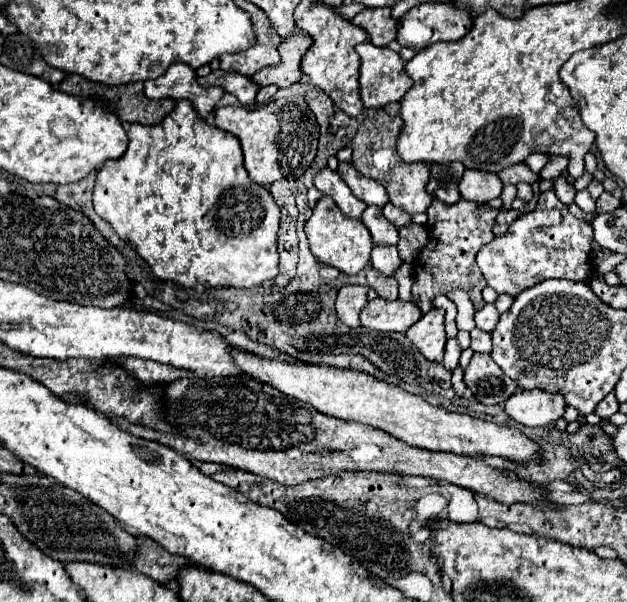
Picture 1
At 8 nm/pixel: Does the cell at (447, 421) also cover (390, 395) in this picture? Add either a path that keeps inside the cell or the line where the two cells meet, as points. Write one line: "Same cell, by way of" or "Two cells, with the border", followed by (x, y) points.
Same cell, by way of (420, 405)

